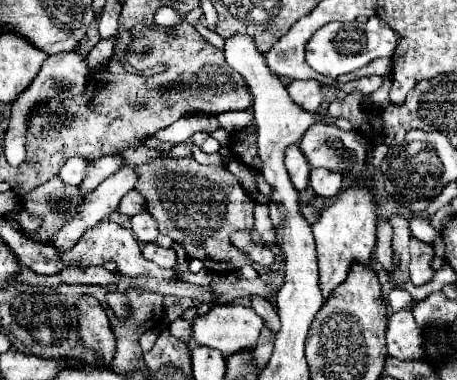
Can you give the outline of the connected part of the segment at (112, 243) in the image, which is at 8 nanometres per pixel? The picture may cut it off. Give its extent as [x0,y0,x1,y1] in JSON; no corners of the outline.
[55,219,173,279]

